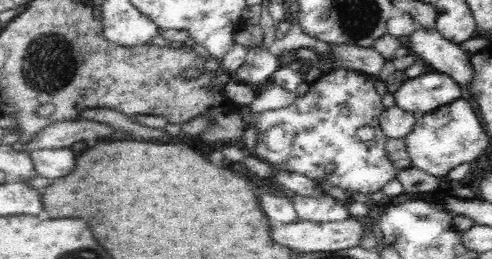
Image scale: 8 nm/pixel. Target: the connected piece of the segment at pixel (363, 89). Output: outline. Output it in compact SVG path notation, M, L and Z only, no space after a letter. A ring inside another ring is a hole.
M339 68L323 73L315 81L310 83L307 93L299 95L295 101L275 111L263 111L254 113L250 106L241 106L242 115L245 116L247 127L257 128L257 137L254 156L260 160L267 160L269 164L277 165L277 170L297 172L317 180L327 179L331 186L337 186L351 193L373 193L381 190L391 179L396 177L396 167L385 153L388 137L379 126L379 117L386 107L381 102L381 97L375 88L377 77L364 74L355 70ZM361 127L373 127L375 135L369 141L362 141L357 136L357 129Z

